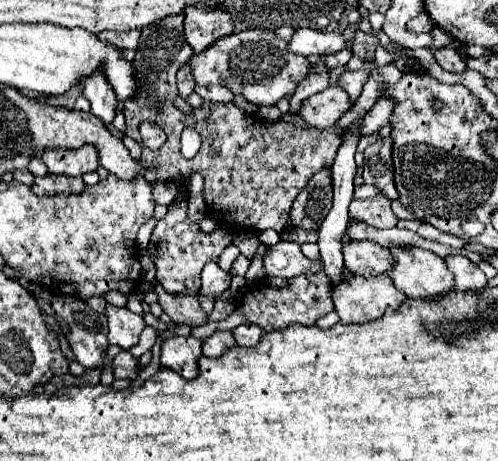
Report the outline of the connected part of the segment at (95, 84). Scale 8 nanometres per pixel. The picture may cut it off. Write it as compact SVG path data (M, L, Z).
M92 73L90 77L86 77L86 81L82 81L82 85L84 85L84 97L92 105L92 113L104 123L112 123L118 101L106 77L102 77L102 73Z

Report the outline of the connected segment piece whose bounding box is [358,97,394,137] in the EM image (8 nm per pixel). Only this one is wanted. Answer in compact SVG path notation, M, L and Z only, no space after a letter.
M382 97L380 101L376 101L376 105L362 117L362 129L358 129L358 137L374 135L384 125L388 125L392 109L394 109L394 101L390 101L388 97Z

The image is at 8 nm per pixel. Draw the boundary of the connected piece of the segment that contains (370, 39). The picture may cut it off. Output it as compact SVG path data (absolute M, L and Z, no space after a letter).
M356 29L352 39L352 55L362 61L374 61L374 51L380 47L380 41L374 33L366 33L362 29Z

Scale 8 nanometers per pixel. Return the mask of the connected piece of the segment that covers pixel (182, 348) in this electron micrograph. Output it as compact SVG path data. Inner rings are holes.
M168 337L162 343L162 367L174 369L184 379L198 375L198 357L202 355L202 341L194 337Z

